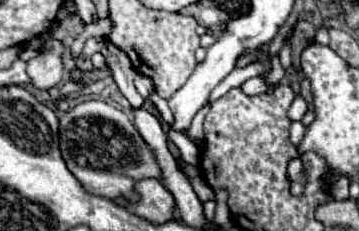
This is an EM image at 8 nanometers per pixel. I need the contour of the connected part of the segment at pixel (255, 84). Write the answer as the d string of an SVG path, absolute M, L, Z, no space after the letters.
M266 76L250 78L250 80L246 80L246 82L242 84L242 90L244 90L246 94L250 94L250 96L254 96L254 94L264 94L268 88L270 88L270 86L268 86Z

